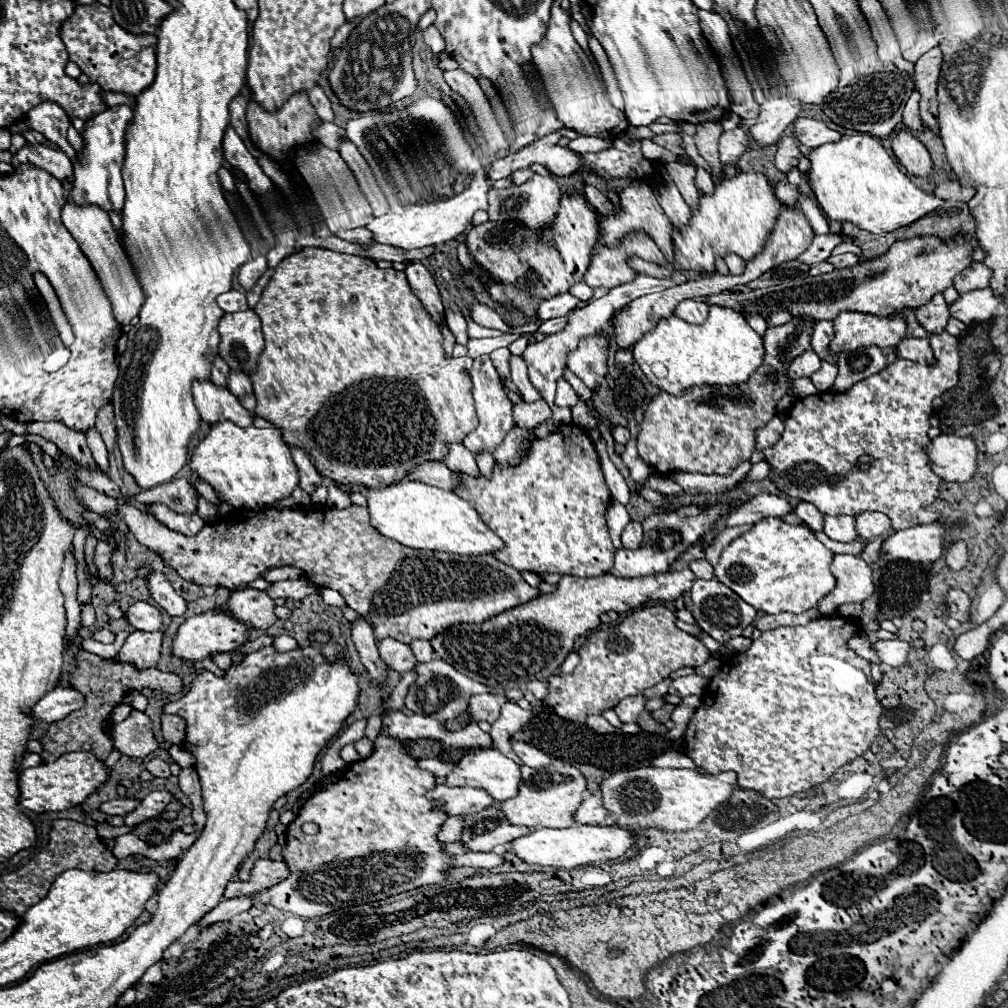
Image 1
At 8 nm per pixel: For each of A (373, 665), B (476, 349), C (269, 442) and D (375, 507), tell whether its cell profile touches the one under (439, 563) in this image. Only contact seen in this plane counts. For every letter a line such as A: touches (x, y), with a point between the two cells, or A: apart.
A: touches (371, 626)
B: apart
C: touches (253, 509)
D: touches (418, 548)

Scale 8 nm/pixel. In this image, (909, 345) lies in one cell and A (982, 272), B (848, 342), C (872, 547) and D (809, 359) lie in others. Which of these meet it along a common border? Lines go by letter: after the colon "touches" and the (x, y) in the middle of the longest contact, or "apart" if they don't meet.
A: apart
B: touches (899, 341)
C: apart
D: apart

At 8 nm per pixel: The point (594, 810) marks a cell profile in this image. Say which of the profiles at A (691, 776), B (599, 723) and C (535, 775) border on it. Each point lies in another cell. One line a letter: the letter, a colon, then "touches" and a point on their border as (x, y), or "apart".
A: touches (603, 805)
B: apart
C: touches (577, 808)

